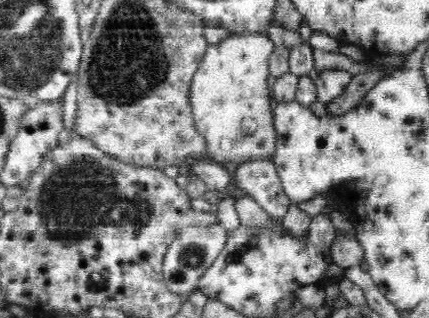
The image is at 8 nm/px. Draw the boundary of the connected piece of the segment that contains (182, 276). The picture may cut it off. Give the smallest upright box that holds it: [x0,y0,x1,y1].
[161,222,228,299]

